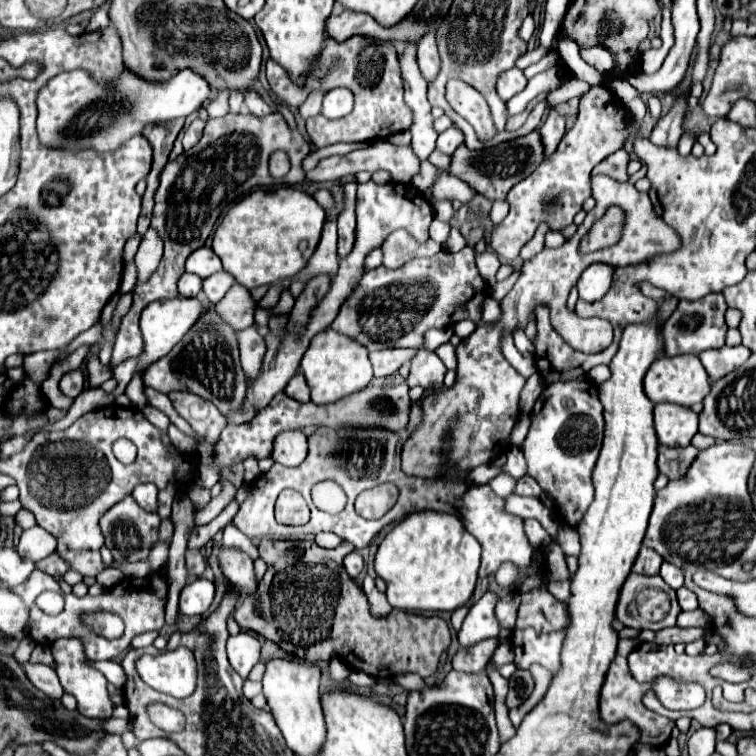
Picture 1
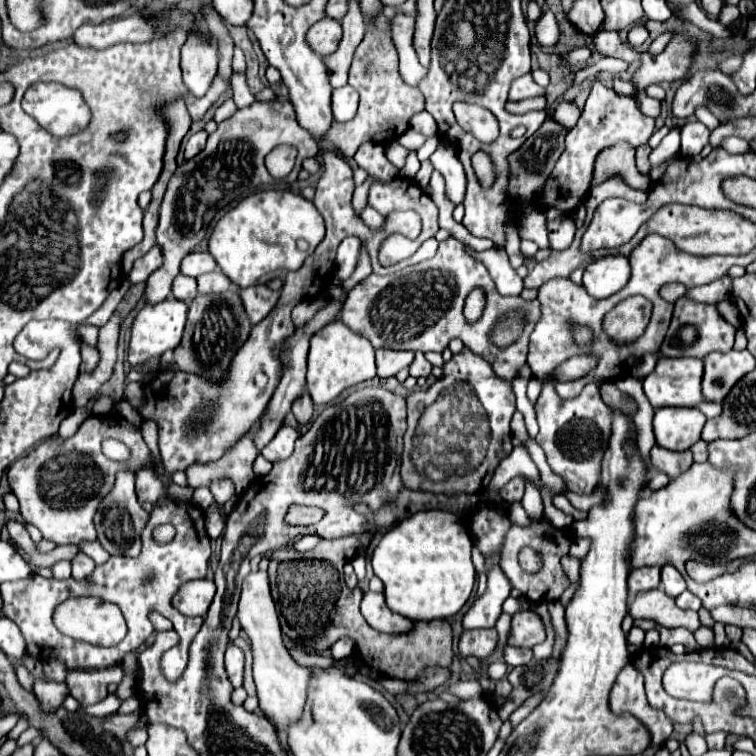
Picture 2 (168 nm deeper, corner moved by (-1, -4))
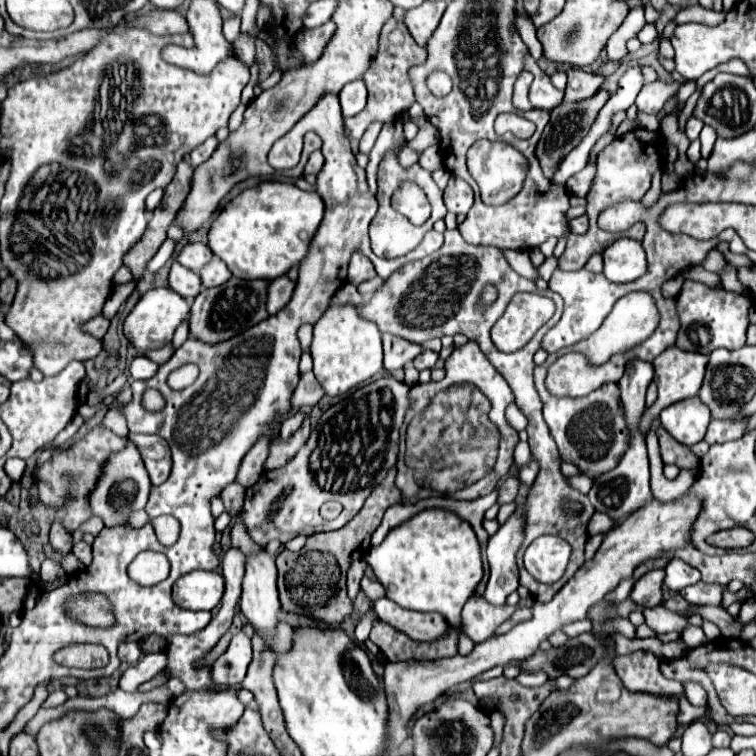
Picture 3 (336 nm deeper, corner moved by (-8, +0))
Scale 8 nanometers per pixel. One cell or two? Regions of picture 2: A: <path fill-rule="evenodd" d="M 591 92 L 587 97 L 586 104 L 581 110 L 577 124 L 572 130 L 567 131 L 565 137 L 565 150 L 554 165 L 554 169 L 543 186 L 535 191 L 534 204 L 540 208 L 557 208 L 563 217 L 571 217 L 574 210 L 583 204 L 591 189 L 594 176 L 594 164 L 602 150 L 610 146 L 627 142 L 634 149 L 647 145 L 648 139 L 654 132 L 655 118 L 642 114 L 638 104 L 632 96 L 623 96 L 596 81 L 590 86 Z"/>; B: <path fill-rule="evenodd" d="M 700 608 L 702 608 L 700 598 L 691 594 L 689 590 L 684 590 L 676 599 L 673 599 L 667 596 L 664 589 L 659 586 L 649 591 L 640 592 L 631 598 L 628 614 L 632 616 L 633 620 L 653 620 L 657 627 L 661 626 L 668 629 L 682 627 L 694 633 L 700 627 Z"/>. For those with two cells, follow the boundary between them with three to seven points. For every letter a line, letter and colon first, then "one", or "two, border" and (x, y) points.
A: one
B: two, border (675, 599), (674, 602), (683, 609), (691, 609), (698, 613)

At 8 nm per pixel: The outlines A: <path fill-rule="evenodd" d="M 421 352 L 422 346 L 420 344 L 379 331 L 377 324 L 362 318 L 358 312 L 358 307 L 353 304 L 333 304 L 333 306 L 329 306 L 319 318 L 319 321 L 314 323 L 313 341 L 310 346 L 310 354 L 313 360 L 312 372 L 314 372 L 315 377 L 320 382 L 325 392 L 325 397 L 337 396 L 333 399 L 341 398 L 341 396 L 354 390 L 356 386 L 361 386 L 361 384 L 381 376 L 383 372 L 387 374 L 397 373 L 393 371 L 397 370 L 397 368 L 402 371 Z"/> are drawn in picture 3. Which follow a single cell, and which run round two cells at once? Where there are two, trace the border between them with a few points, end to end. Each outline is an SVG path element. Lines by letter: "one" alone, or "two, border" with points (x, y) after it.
A: two, border (382, 333), (381, 349), (384, 371)

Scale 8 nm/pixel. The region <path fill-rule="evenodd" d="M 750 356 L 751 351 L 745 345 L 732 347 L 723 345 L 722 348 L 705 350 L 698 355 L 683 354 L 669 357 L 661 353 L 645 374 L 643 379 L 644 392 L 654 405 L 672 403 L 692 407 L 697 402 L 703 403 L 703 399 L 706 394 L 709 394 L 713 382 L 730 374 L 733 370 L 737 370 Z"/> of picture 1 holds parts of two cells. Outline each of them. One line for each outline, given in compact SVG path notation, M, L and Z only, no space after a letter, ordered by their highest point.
M723 345L722 348L705 350L698 354L701 365L712 383L737 370L750 356L751 351L745 345Z
M659 354L653 365L647 370L643 379L644 392L654 405L659 403L679 404L692 407L694 404L703 403L706 394L710 392L710 378L701 365L698 355L679 355L669 357Z

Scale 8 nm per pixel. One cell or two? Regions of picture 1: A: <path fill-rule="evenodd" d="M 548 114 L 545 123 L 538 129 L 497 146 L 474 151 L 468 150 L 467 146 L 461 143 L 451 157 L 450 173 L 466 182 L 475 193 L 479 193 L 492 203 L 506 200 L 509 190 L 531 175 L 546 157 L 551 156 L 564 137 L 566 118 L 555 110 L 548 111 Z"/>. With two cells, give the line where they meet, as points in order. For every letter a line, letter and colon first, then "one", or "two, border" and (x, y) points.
A: two, border (538, 128), (541, 143), (545, 157)

